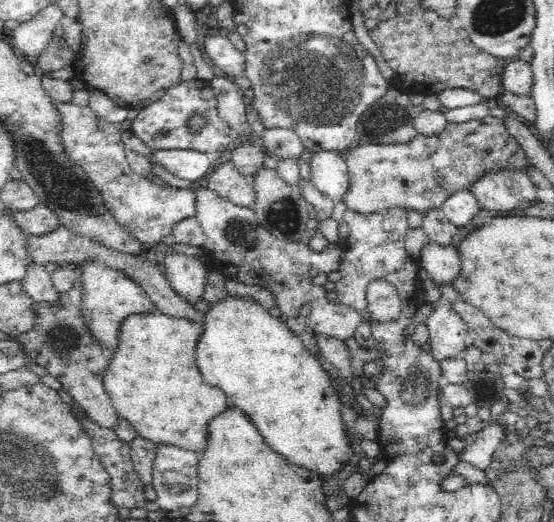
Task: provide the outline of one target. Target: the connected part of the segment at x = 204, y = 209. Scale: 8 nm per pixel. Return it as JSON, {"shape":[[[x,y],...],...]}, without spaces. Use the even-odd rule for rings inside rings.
{"shape":[[[204,183],[194,187],[195,218],[201,223],[206,235],[203,245],[206,257],[213,262],[221,262],[225,266],[243,266],[243,270],[221,270],[235,278],[241,278],[239,284],[257,284],[259,288],[269,290],[275,296],[275,306],[289,318],[297,318],[301,312],[307,312],[307,324],[325,336],[333,336],[339,340],[347,340],[354,336],[356,328],[361,322],[367,322],[367,316],[379,321],[398,319],[400,315],[400,296],[396,288],[385,280],[374,280],[367,291],[367,315],[359,314],[344,304],[330,302],[325,296],[324,286],[315,286],[309,270],[315,268],[320,272],[337,271],[343,256],[344,247],[329,244],[322,252],[313,252],[308,246],[298,242],[289,242],[273,236],[263,225],[259,224],[255,211],[241,208],[226,198],[213,193]],[[251,266],[251,268],[249,268]],[[253,270],[253,282],[245,282],[245,272]]]}

